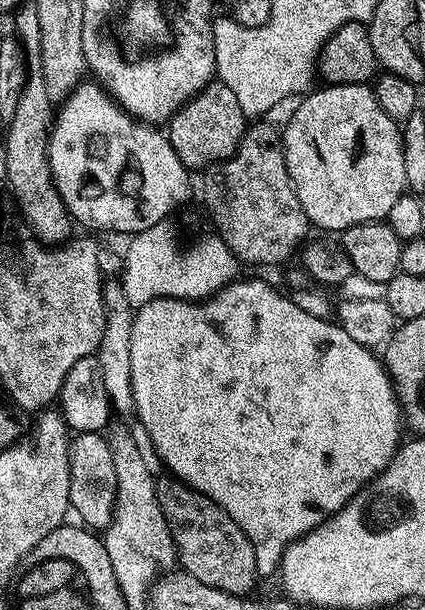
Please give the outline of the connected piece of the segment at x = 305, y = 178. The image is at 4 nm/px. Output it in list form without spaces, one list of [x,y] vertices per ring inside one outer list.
[[[366,83],[327,84],[302,97],[295,113],[282,129],[283,153],[289,178],[308,221],[327,232],[342,234],[349,226],[374,220],[386,221],[389,210],[408,191],[400,125],[381,110],[374,91]]]

